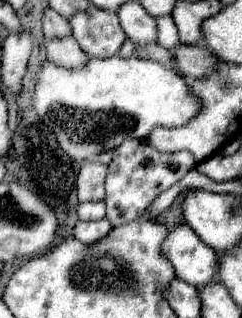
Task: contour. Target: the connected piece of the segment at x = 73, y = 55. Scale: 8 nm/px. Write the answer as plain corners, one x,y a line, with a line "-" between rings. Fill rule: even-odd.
65,37
65,39
51,39
45,41
47,47
47,59
59,67
67,67
67,69
75,69
81,67
83,63
87,63
87,55
81,51
79,43
73,37

